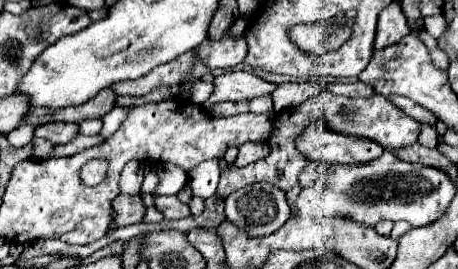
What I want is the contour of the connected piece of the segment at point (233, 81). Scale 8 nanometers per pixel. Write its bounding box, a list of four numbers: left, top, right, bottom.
[205,71,279,109]

